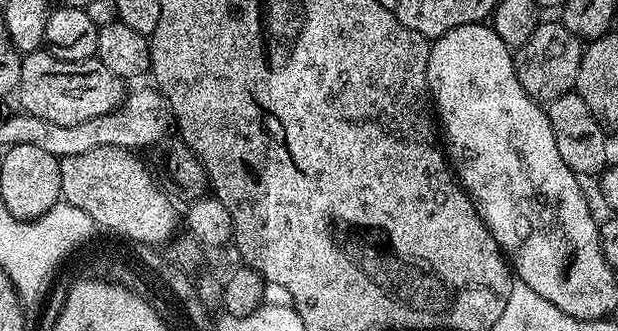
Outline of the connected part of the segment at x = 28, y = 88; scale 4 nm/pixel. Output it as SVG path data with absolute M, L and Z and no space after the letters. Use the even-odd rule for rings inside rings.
M40 50L23 56L17 97L23 107L20 109L28 116L45 118L45 122L53 122L57 126L77 126L119 107L125 99L123 87L123 77L113 74L113 70L97 58L59 60L46 50Z

